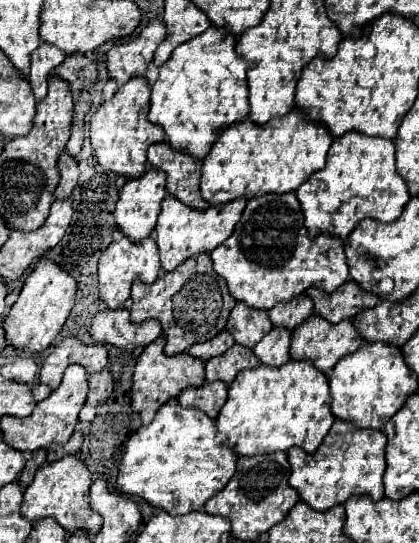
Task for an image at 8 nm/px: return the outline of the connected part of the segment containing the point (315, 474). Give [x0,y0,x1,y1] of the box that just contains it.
[287,420,387,512]

